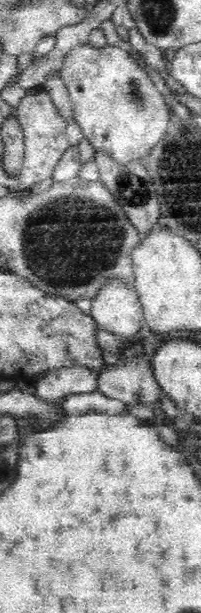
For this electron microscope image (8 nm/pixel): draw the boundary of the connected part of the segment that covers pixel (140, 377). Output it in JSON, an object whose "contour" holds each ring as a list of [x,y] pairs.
{"contour":[[[142,355],[128,360],[119,359],[117,364],[104,365],[97,390],[126,404],[143,403],[147,406],[164,396],[150,358]]]}

